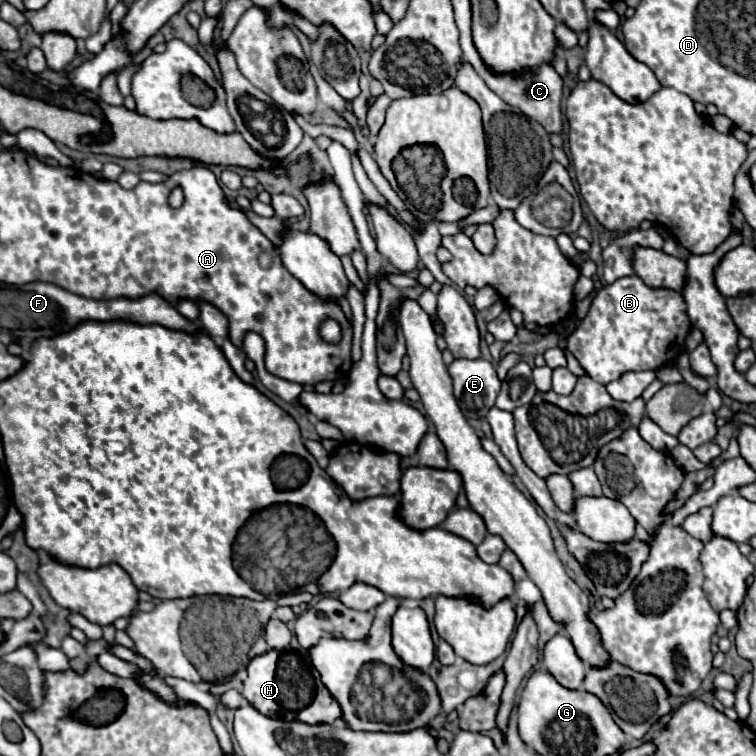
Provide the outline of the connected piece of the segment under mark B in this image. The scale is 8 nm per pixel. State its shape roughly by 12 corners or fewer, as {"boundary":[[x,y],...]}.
{"boundary":[[602,287],[566,349],[608,385],[686,349],[680,291]]}

